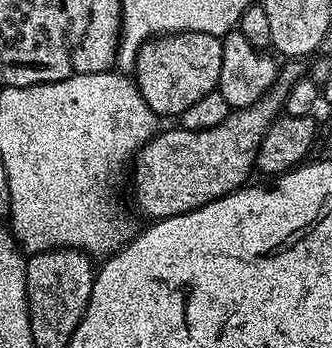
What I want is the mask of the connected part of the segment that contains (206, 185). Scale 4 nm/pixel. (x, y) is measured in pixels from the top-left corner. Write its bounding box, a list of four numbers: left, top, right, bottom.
[129,62,301,220]

